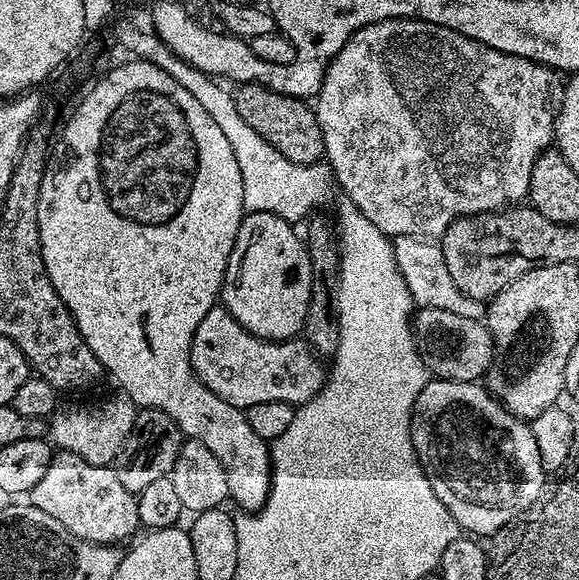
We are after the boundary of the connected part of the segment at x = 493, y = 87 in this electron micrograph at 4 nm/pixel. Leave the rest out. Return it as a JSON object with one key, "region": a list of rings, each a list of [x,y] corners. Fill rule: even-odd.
{"region":[[[398,17],[395,21],[372,23],[356,31],[344,43],[344,47],[330,61],[324,75],[324,83],[316,98],[316,112],[323,133],[325,160],[333,180],[347,193],[349,204],[354,205],[380,227],[380,231],[393,239],[398,236],[414,236],[425,239],[441,238],[442,233],[459,217],[472,217],[483,213],[496,213],[507,203],[522,203],[527,200],[532,179],[532,167],[544,150],[555,144],[554,118],[562,103],[563,86],[558,85],[555,70],[547,65],[529,61],[516,55],[508,55],[468,39],[448,27],[430,25],[408,17]]]}

